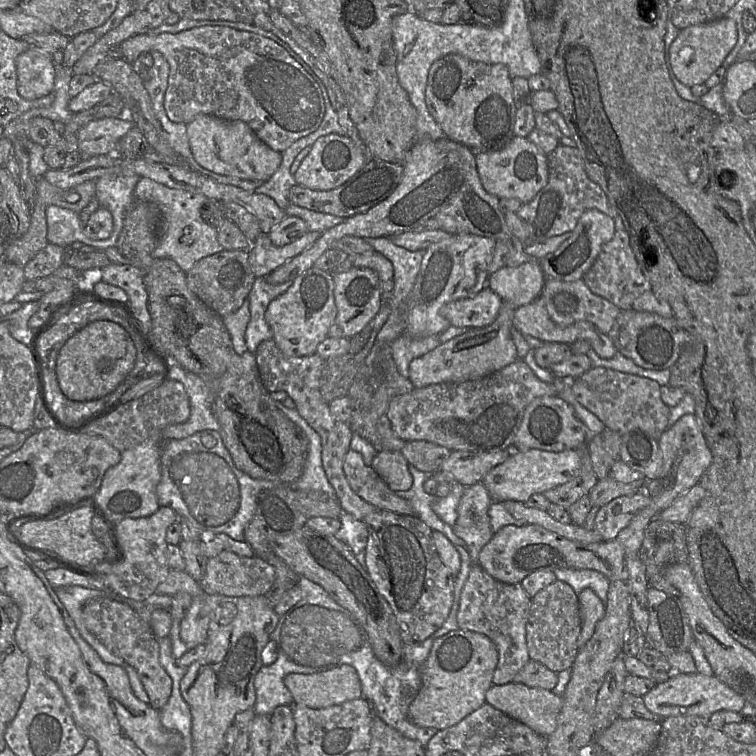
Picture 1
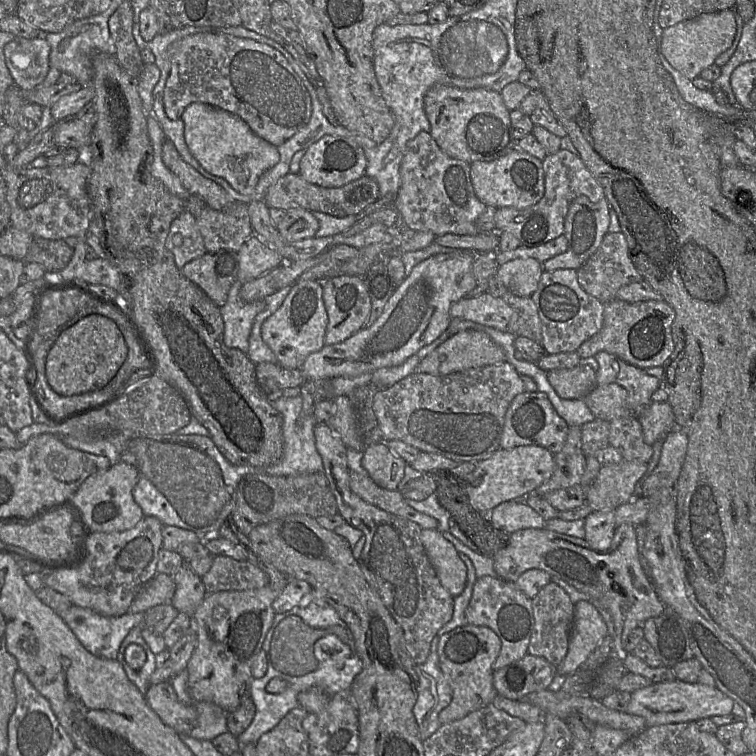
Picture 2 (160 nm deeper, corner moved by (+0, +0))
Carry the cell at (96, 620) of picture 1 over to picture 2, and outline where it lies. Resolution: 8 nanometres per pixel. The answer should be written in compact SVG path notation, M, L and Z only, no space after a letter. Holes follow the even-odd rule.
M169 681L151 684L144 697L162 722L178 734L189 734L194 728L197 721L196 709L178 700Z

